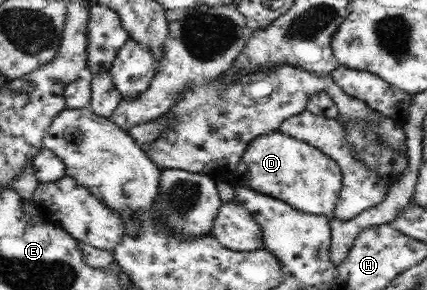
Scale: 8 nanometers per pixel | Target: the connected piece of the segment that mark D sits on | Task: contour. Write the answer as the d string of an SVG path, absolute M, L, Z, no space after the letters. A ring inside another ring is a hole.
M280 130L272 134L263 134L247 146L247 152L243 154L238 168L241 169L240 182L248 188L284 201L301 212L326 215L329 220L335 218L333 212L342 188L340 165L315 146L287 136Z

